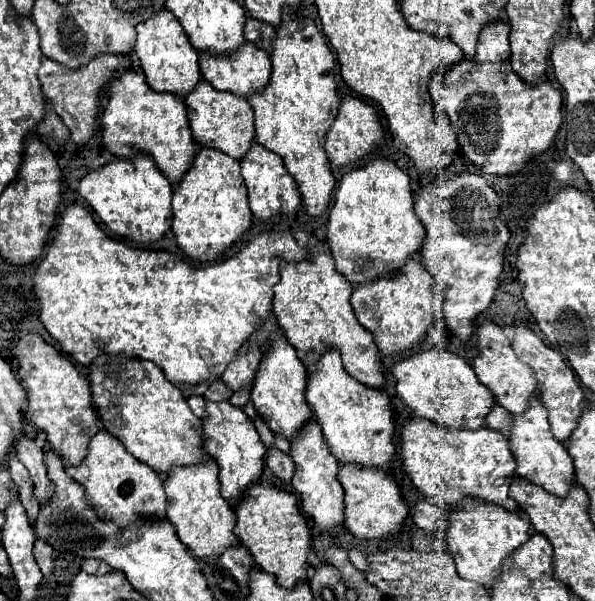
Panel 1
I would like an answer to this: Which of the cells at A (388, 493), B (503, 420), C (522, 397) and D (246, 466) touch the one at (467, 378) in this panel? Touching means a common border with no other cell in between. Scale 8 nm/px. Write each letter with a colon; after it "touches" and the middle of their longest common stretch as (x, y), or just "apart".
A: apart
B: touches (488, 414)
C: touches (483, 384)
D: apart

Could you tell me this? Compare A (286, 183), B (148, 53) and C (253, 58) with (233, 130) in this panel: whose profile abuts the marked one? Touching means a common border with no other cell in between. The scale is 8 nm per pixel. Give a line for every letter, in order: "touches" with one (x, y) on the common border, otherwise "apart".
A: touches (248, 151)
B: touches (193, 90)
C: touches (223, 90)

